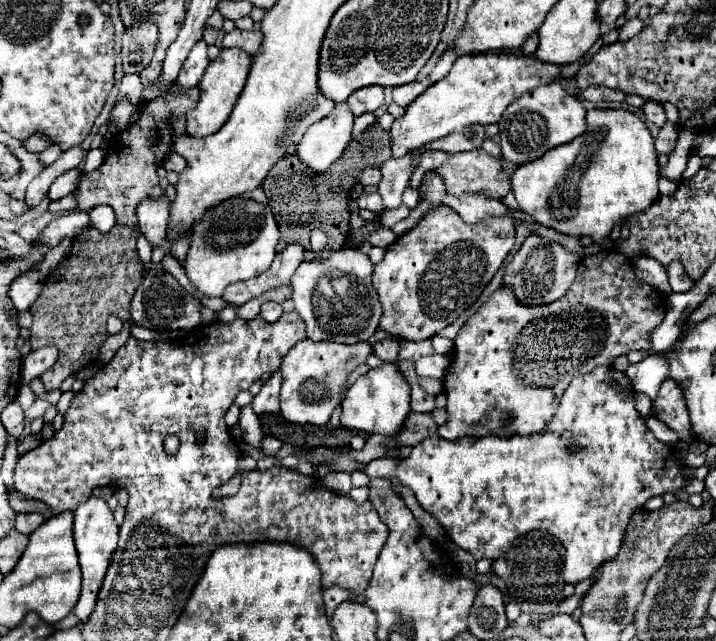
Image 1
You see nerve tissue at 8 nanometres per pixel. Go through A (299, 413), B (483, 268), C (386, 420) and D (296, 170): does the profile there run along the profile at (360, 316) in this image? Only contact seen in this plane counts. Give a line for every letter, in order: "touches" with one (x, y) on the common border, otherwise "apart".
A: touches (335, 341)
B: touches (377, 295)
C: apart
D: touches (335, 250)

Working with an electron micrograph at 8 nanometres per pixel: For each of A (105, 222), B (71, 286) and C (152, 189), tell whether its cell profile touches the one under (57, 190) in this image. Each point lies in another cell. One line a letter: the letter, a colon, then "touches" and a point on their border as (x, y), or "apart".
A: apart
B: apart
C: touches (78, 182)

